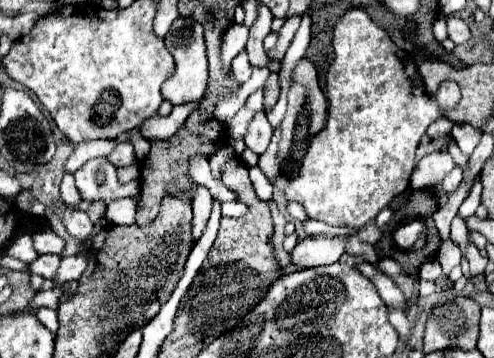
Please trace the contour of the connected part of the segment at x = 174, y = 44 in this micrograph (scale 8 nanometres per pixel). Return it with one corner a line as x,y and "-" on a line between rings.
177,18
171,30
165,36
167,50
175,58
175,76
163,84
163,98
171,104
187,104
201,100
207,88
207,54
205,54
205,40
203,40
203,26
191,18

